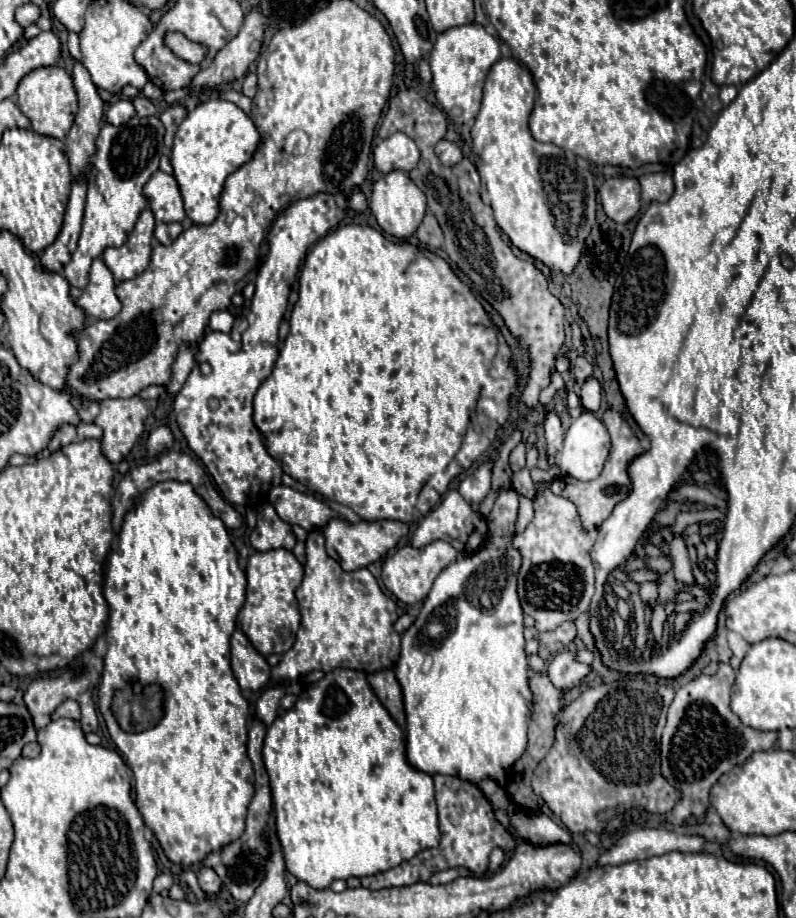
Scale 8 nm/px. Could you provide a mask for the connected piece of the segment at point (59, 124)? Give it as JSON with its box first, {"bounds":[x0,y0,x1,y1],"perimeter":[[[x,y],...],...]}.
{"bounds":[16,65,76,139],"perimeter":[[[52,65],[52,67],[40,67],[30,71],[16,89],[16,105],[20,111],[30,119],[32,129],[40,135],[50,135],[56,139],[64,139],[74,123],[74,103],[76,103],[76,91],[72,77],[66,69]]]}

